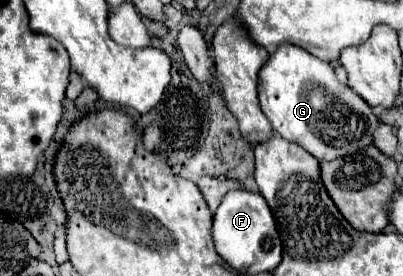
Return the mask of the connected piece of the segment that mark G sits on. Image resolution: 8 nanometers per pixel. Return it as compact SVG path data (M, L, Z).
M282 44L262 66L258 94L262 112L272 122L274 132L306 148L318 162L330 162L364 150L372 144L372 136L380 126L366 100L340 84L328 62L292 44Z

